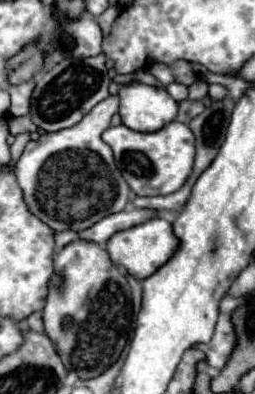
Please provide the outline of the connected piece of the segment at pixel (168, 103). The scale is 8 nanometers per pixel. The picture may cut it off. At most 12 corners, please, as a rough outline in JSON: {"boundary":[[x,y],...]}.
{"boundary":[[131,83],[117,95],[123,125],[153,133],[177,117],[161,87]]}

